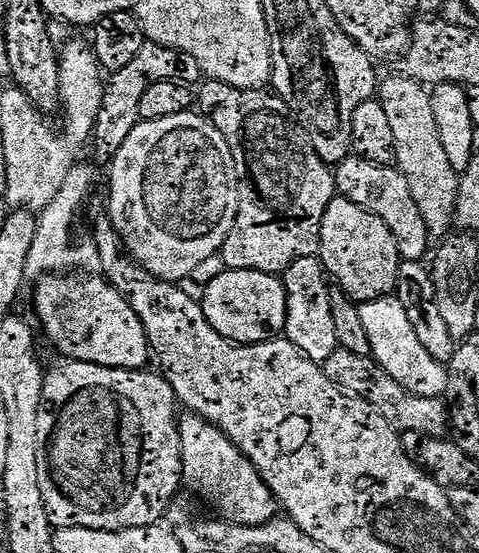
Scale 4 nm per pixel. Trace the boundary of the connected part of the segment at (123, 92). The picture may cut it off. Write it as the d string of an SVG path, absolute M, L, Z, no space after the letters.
M147 42L143 48L139 48L139 54L135 60L131 60L125 68L114 71L106 81L103 103L96 114L95 128L91 135L92 145L95 144L94 161L103 166L110 165L124 140L131 134L139 123L139 100L143 98L146 88L151 83L173 81L184 82L188 86L196 85L202 77L198 61L187 53L180 53L166 46L155 45Z

